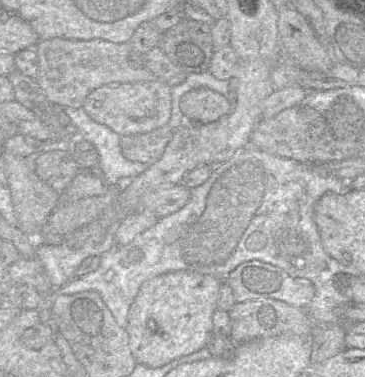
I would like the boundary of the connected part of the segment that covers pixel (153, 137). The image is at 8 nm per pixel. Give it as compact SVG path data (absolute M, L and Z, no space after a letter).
M165 125L143 134L121 136L121 152L129 161L153 164L164 153L173 132L168 125Z

